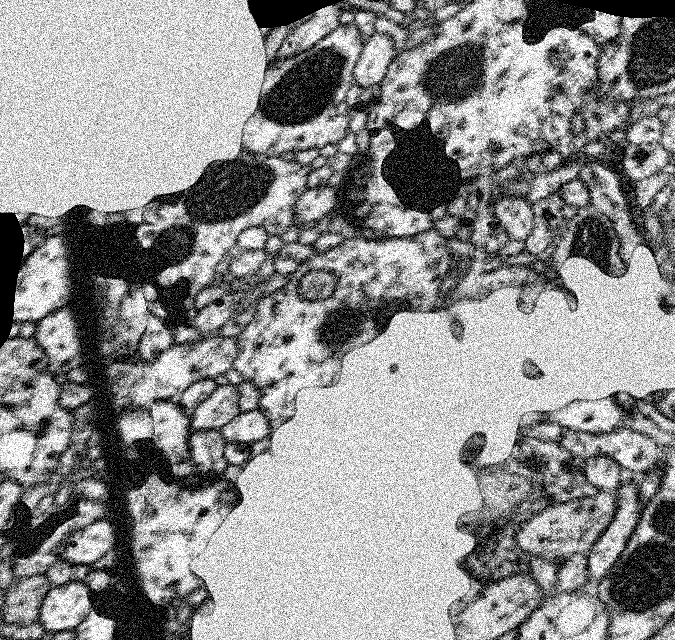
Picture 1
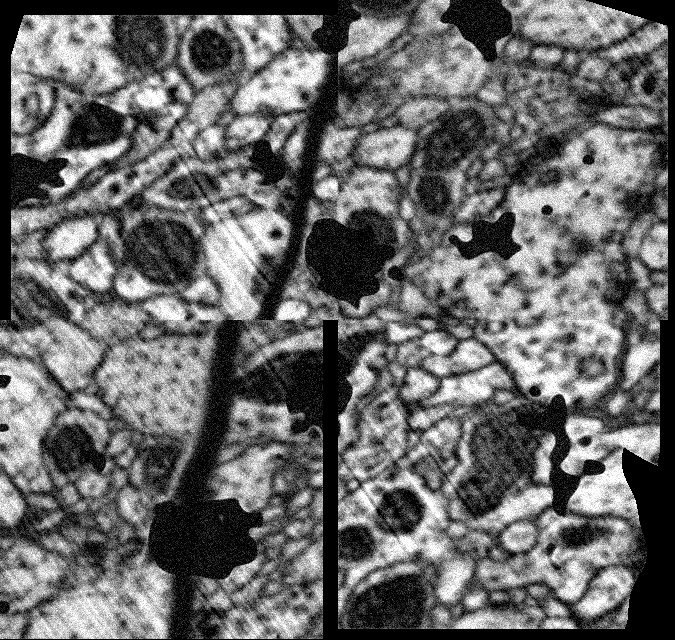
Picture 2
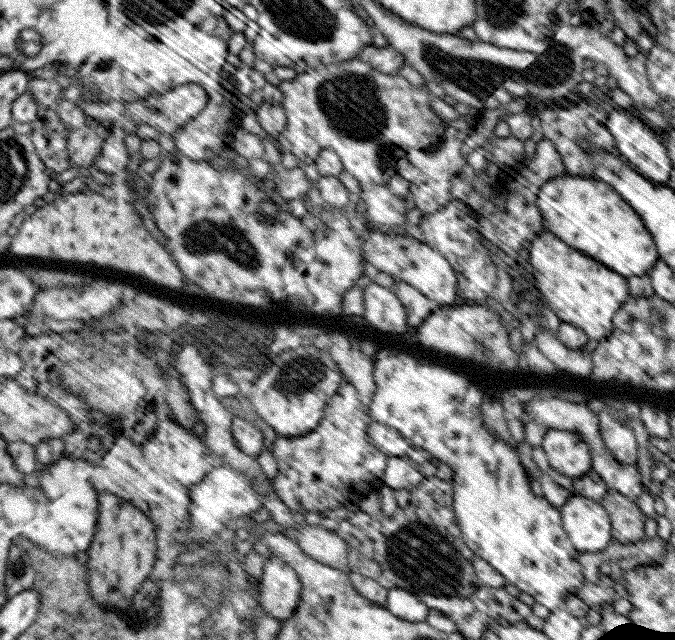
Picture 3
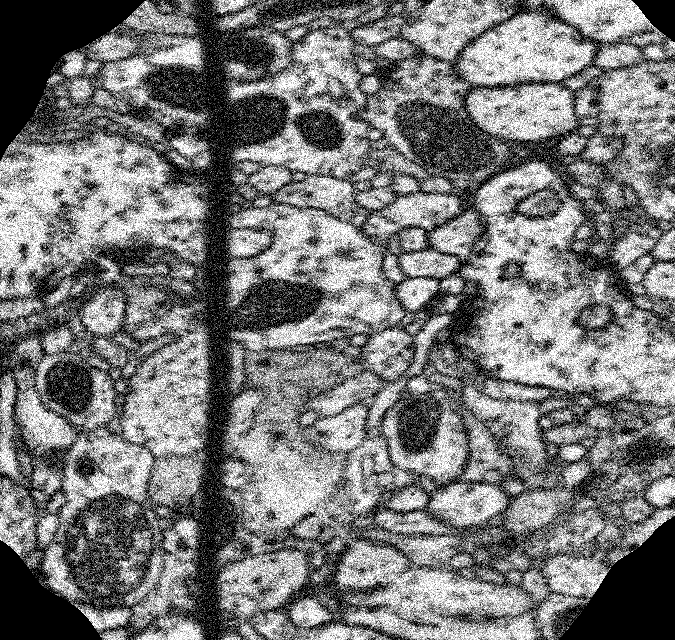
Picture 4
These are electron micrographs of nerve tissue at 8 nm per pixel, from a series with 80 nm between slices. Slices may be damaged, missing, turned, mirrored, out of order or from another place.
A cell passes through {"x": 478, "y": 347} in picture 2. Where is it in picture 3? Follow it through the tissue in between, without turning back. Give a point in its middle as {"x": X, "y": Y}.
{"x": 384, "y": 310}

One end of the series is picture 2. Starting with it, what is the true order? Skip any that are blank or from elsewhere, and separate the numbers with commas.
2, 4, 1, 3

